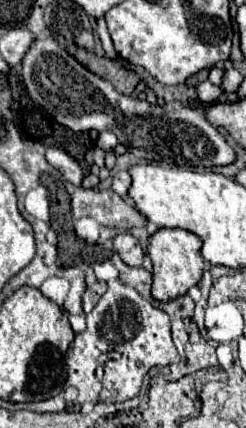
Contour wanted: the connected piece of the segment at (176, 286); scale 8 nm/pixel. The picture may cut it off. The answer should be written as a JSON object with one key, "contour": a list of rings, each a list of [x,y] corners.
{"contour":[[[161,228],[149,238],[147,246],[149,258],[153,262],[153,288],[151,296],[159,302],[169,302],[181,298],[189,292],[191,286],[197,286],[203,276],[203,256],[201,256],[201,240],[187,230],[179,228]]]}

